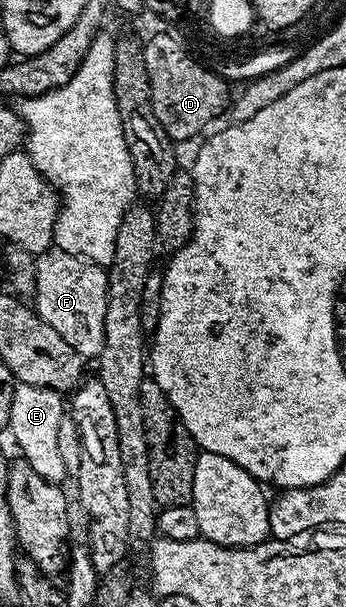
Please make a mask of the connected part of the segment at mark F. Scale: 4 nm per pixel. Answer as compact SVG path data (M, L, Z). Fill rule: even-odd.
M56 246L36 257L33 265L32 307L81 357L100 357L107 318L107 290L109 273L100 264L84 260L82 256L67 254Z

